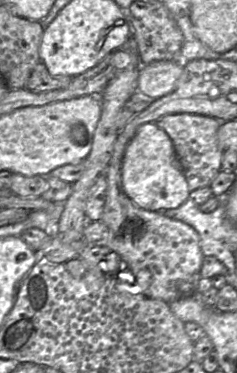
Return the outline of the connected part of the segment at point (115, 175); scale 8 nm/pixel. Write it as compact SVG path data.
M110 160L105 170L105 176L107 178L107 196L101 221L107 226L108 230L106 246L109 247L112 250L112 252L116 253L119 257L118 261L119 266L117 271L113 274L108 275L115 276L116 280L122 285L122 287L133 294L141 293L150 298L166 301L168 303L171 303L175 300L196 293L196 289L201 278L200 270L202 266L202 261L204 259L204 256L200 249L200 238L196 230L190 225L185 224L184 222L166 217L165 215L161 214L161 212L148 211L137 207L133 203L133 201L129 198L129 196L126 194L122 185L122 161Z

